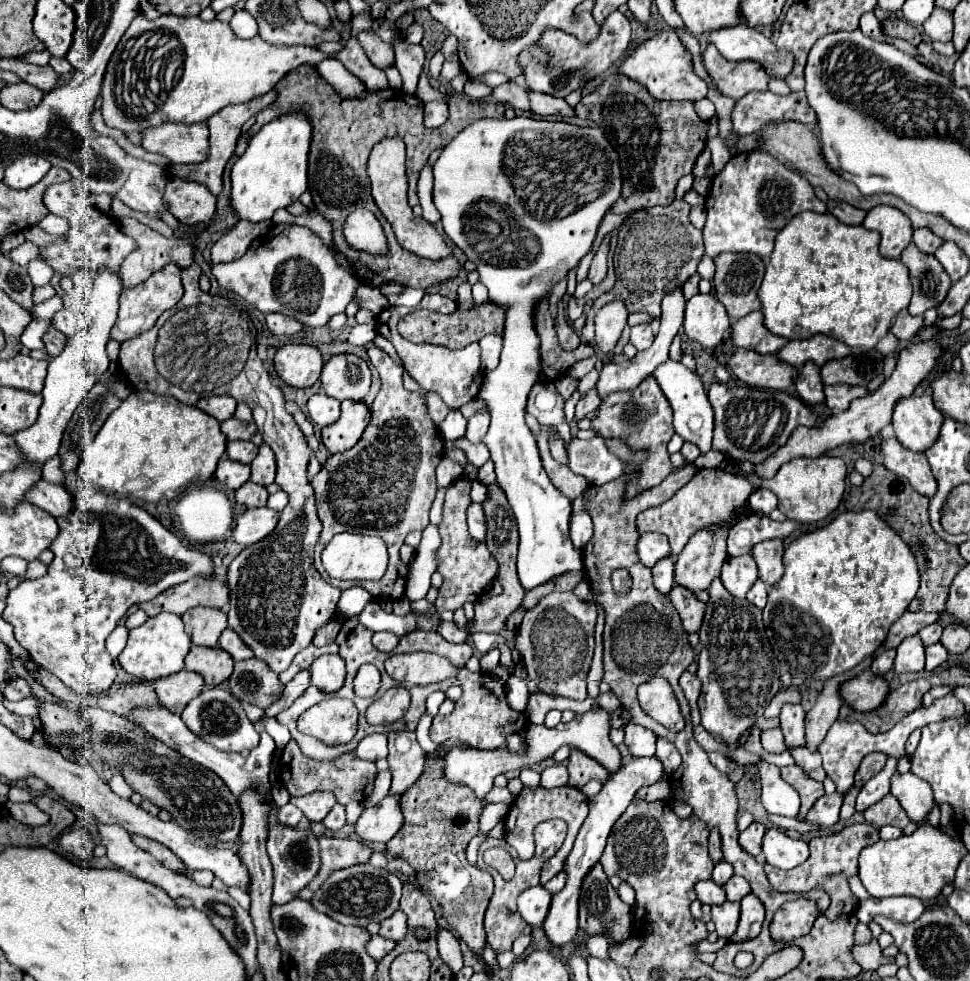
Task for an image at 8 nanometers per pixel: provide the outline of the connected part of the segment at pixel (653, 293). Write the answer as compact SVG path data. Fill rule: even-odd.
M673 200L669 206L637 210L625 220L619 228L619 244L615 254L617 282L611 292L593 302L593 312L599 312L613 300L621 300L631 314L647 312L653 318L661 316L663 296L685 284L697 272L697 264L705 254L701 230L691 224L689 210L691 208L685 200Z

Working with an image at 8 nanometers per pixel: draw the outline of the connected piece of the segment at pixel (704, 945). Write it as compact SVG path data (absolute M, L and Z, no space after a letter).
M719 937L713 943L709 942L708 940L703 940L701 942L697 943L694 946L694 948L698 952L714 952L715 953L715 952L719 951L721 948L723 948L723 946L725 946L728 942L729 942L729 939Z

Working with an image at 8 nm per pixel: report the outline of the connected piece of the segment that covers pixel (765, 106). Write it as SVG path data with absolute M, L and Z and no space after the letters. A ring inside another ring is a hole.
M749 92L735 102L731 112L733 128L739 136L753 134L769 120L797 120L815 126L815 112L807 104L805 92L777 96L773 92Z

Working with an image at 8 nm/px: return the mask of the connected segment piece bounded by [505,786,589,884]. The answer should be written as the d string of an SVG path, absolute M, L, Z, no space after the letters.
M537 786L537 788L523 788L519 792L519 796L515 798L509 814L507 814L507 820L505 820L505 840L517 850L517 856L521 860L529 860L533 856L533 828L543 822L543 820L549 820L549 818L561 818L567 822L569 826L569 832L567 832L567 838L563 842L563 846L559 848L559 852L549 858L545 864L543 864L543 872L541 872L541 884L545 884L547 880L551 880L565 864L571 848L573 848L573 842L575 842L575 836L583 824L583 820L587 818L587 812L589 812L589 800L587 796L579 790L579 788L573 788L573 786L559 786L559 788L543 788L543 786Z

